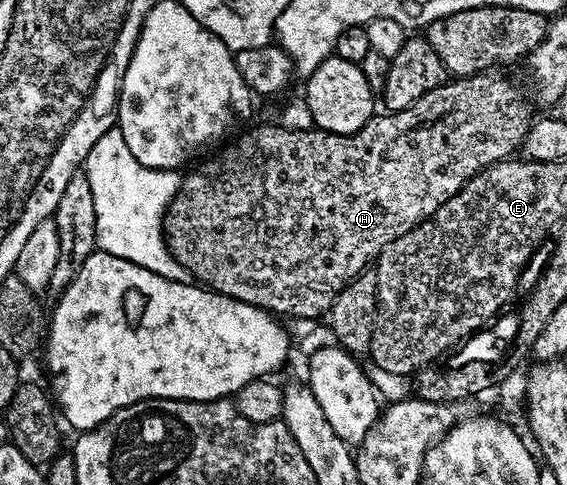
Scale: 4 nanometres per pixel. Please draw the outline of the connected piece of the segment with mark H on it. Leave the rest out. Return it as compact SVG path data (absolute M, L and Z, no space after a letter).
M491 70L453 78L438 89L430 89L430 93L411 103L404 111L383 113L384 115L373 114L372 118L366 121L366 125L362 125L362 129L358 129L353 135L335 135L319 129L291 131L279 125L256 127L253 131L245 130L233 147L226 148L221 155L211 156L212 175L208 171L196 171L193 175L183 176L180 192L172 198L168 213L164 217L164 237L168 240L170 253L197 284L207 287L209 291L217 291L220 295L261 307L276 317L292 315L293 320L316 321L327 316L334 297L338 297L338 293L351 279L369 270L370 264L384 248L389 247L398 237L413 231L419 223L429 219L477 173L485 171L494 163L499 163L501 159L515 156L523 148L524 138L534 122L533 104L528 104L524 100L524 91L514 80L496 74L500 73Z

